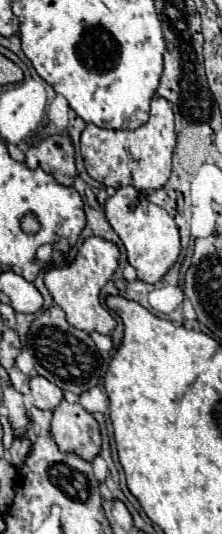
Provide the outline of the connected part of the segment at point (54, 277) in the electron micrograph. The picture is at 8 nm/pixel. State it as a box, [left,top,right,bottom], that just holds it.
[44,237,120,335]

